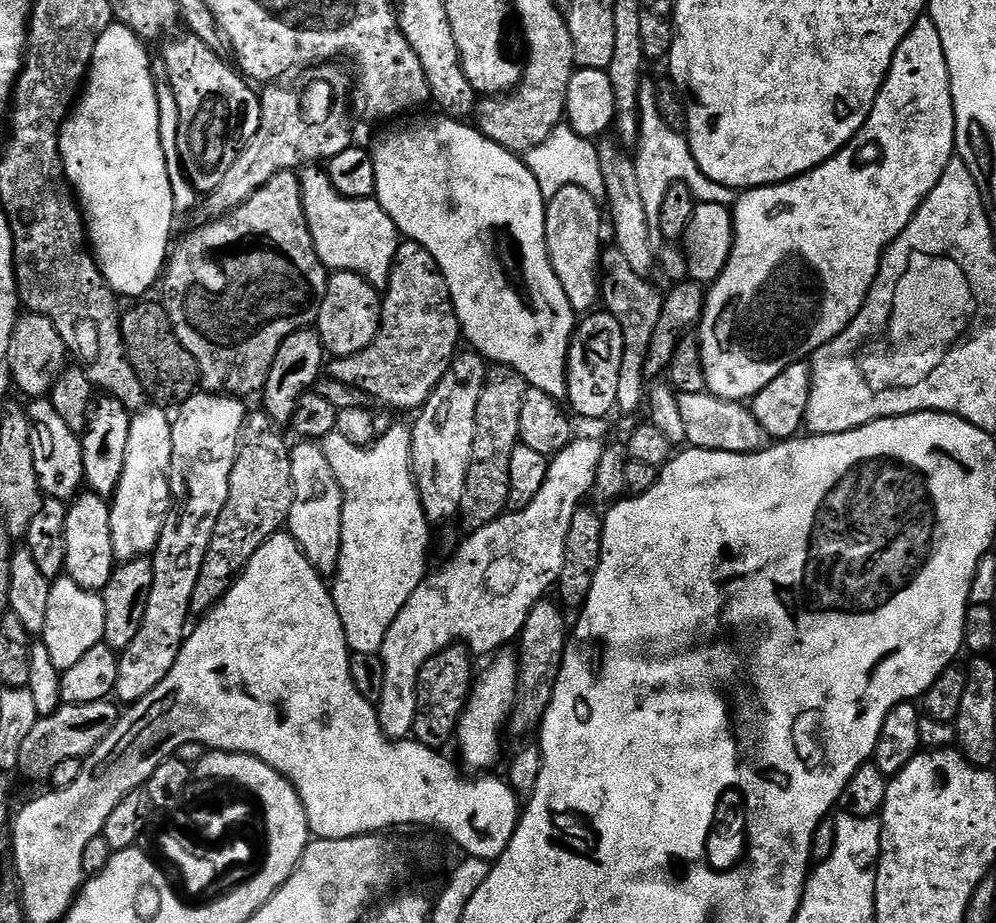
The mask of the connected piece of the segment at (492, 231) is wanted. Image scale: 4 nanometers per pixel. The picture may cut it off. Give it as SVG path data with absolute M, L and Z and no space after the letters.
M424 116L421 120L412 120L409 124L398 125L397 128L388 128L377 138L376 145L371 145L376 179L374 199L380 203L382 210L386 210L386 214L390 214L401 237L422 245L434 258L434 262L438 262L440 272L444 275L444 281L450 290L456 316L460 319L463 339L467 343L469 340L472 343L469 345L493 365L510 365L514 370L518 370L518 374L522 374L522 378L527 380L531 387L546 390L546 394L550 394L555 400L563 401L568 394L568 347L572 345L572 333L576 331L578 316L572 311L570 302L566 298L566 290L562 290L562 282L558 282L558 274L554 274L554 266L550 262L550 254L546 246L546 214L544 213L546 201L538 188L538 182L535 181L534 174L528 169L528 165L517 153L508 152L494 141L486 139L480 133L479 127L471 123L468 125L468 122L460 118L436 116Z

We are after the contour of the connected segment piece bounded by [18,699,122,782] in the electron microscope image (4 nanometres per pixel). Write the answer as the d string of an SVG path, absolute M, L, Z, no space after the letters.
M106 699L89 704L64 704L54 714L39 717L33 730L22 742L21 753L18 754L19 774L28 780L44 782L62 762L84 760L91 756L93 750L108 737L110 730L114 730L121 715L121 709L111 699Z

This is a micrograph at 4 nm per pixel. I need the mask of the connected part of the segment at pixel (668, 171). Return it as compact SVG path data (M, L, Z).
M645 78L640 84L640 93L638 94L640 136L634 145L638 186L646 209L650 242L655 245L659 245L664 240L660 229L660 215L662 214L662 198L666 198L666 190L670 190L670 186L685 184L699 203L720 203L732 206L738 199L737 189L722 186L722 182L714 182L714 178L706 178L706 174L702 174L702 166L698 166L698 162L694 162L694 154L688 145L687 135L670 130L670 126L666 126L666 122L658 110L657 87L657 81L652 81L652 78Z

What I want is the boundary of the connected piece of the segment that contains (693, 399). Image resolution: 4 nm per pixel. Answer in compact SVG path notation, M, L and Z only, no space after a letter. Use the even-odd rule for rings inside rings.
M707 390L681 395L679 402L682 418L688 428L687 443L691 447L730 454L750 454L765 447L766 437L762 426L758 426L758 418L754 418L747 403L723 400Z

